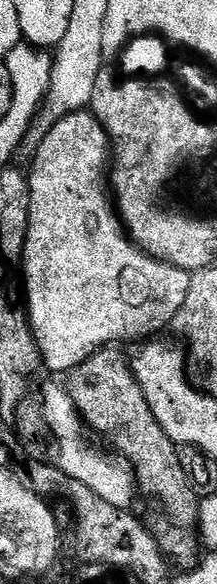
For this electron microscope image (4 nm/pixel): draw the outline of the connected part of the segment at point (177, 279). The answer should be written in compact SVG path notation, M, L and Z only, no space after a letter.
M83 109L65 115L59 123L52 125L52 129L44 137L42 144L38 146L38 151L32 156L31 163L34 164L31 165L30 169L28 168L31 189L31 216L28 219L27 243L24 245L20 267L26 270L27 300L25 299L25 302L28 304L28 318L30 327L34 332L35 341L38 343L38 351L42 354L42 362L46 371L48 369L69 373L74 367L80 366L86 359L101 351L102 348L130 343L133 339L146 341L157 336L162 333L165 327L169 328L173 324L174 318L177 317L184 305L184 297L188 297L191 272L153 259L151 255L147 255L145 251L139 249L137 243L124 230L124 224L115 204L112 202L111 192L108 190L108 164L111 159L112 148L110 138L106 136L106 130L100 125L100 121L93 111Z

